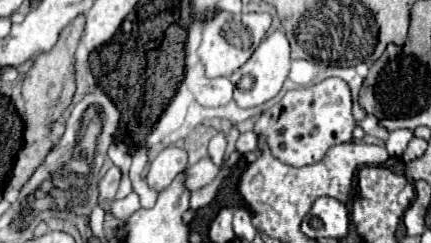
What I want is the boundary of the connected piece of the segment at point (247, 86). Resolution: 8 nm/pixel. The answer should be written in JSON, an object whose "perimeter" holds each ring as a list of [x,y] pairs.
{"perimeter":[[[275,30],[259,44],[259,48],[253,52],[253,56],[235,74],[231,74],[231,82],[235,86],[233,100],[241,108],[261,106],[261,104],[269,102],[271,98],[275,98],[279,94],[279,90],[281,90],[281,86],[289,74],[289,68],[291,68],[289,40],[287,40],[283,30]]]}

